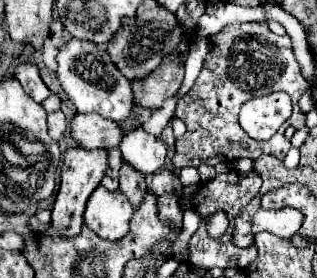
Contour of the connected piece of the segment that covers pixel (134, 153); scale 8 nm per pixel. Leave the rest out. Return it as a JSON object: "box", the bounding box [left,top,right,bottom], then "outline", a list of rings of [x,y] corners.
{"box":[120,127,166,173],"outline":[[[142,127],[126,133],[126,139],[120,143],[122,159],[134,167],[138,173],[154,173],[166,161],[166,145],[162,139],[148,135]]]}

